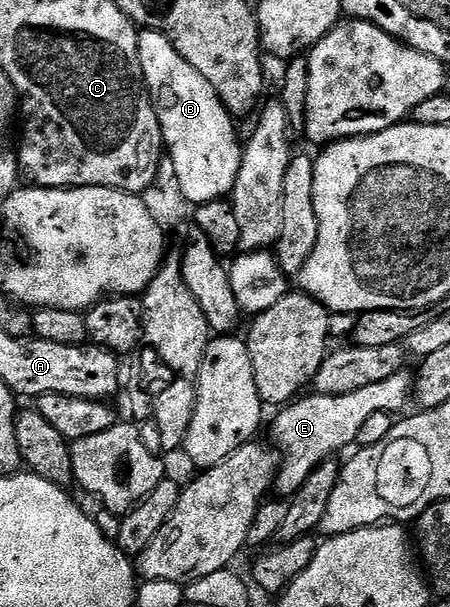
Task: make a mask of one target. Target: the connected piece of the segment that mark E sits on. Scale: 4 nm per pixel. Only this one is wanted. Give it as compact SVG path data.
M406 370L393 374L383 382L375 382L375 386L363 386L363 390L355 390L355 394L307 394L284 405L273 420L272 443L283 457L277 473L276 491L285 498L296 496L316 468L334 459L338 455L336 452L349 447L352 449L357 444L357 435L363 429L363 424L376 412L404 413L405 403L410 403L413 394L414 379L414 373Z

